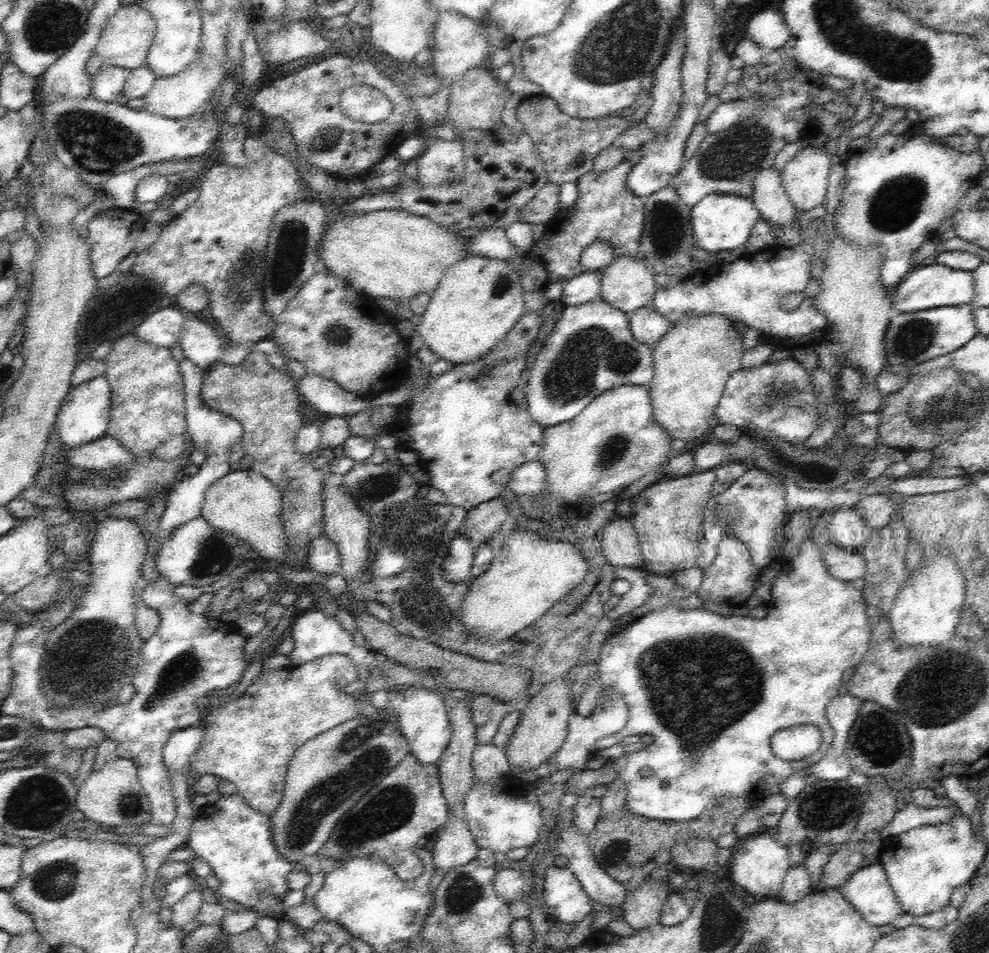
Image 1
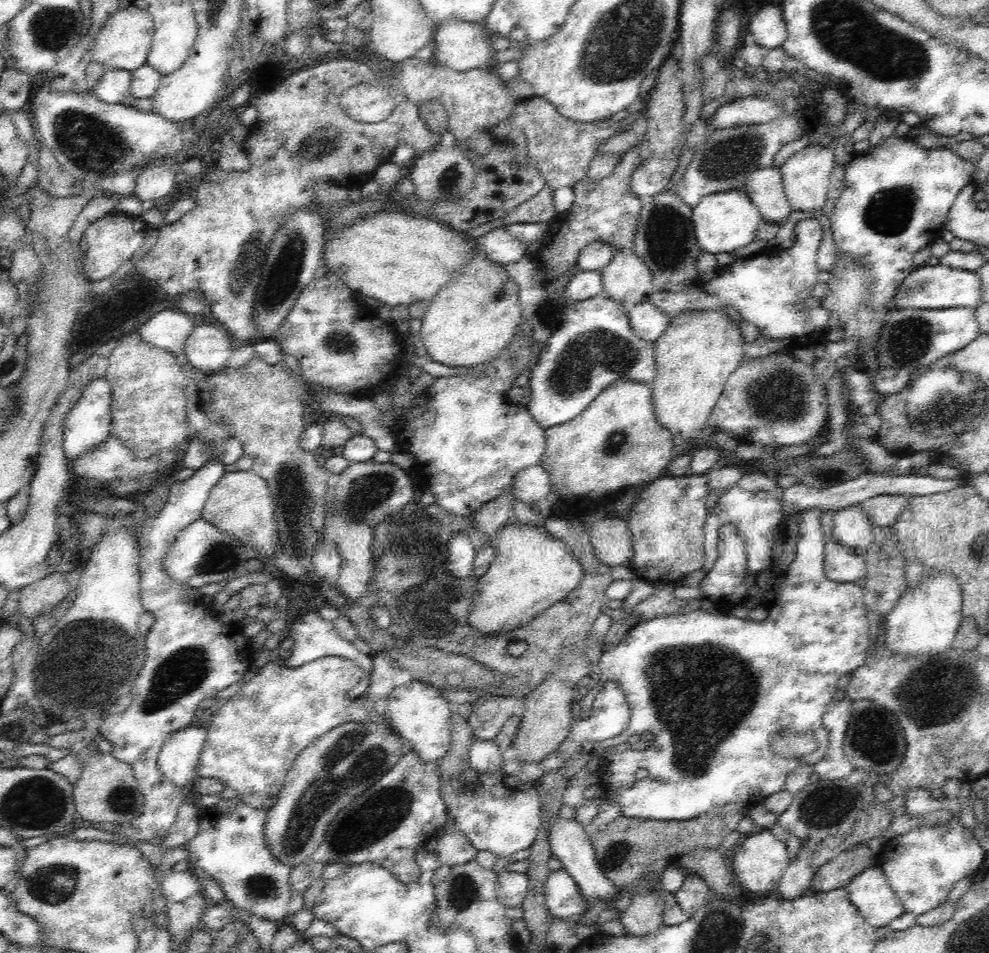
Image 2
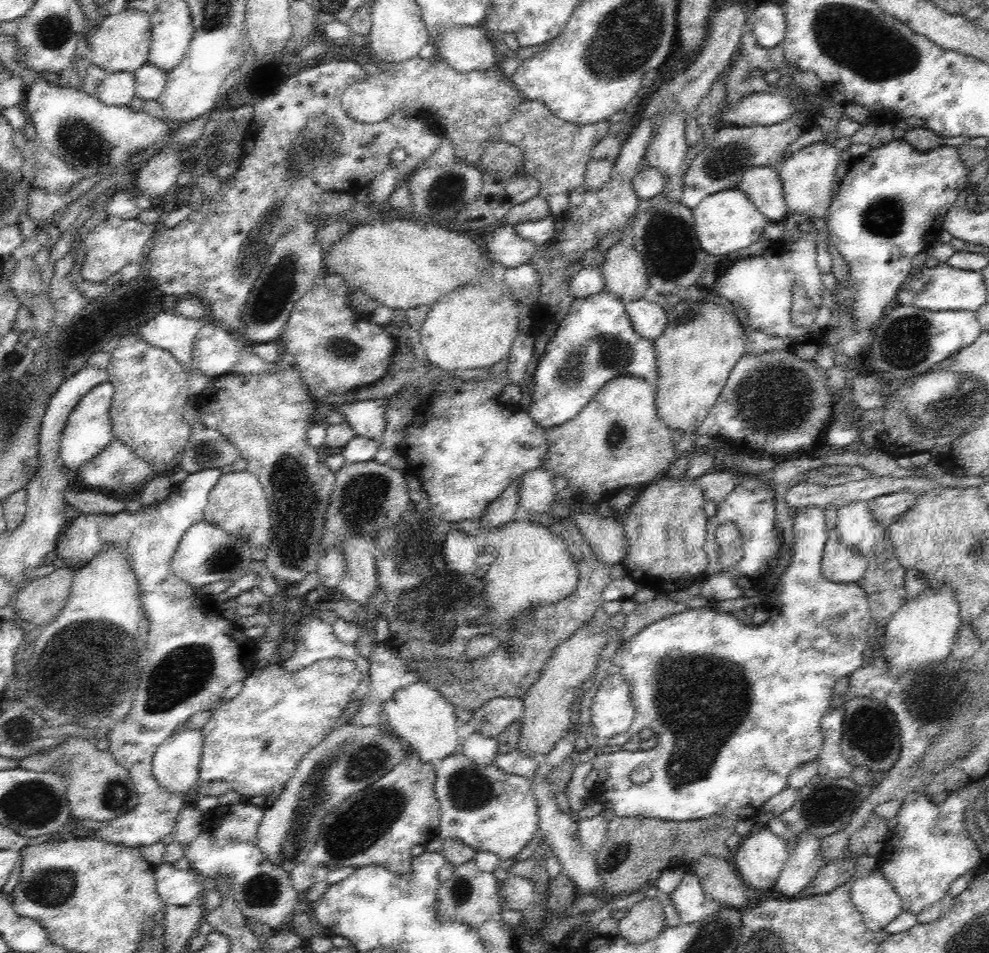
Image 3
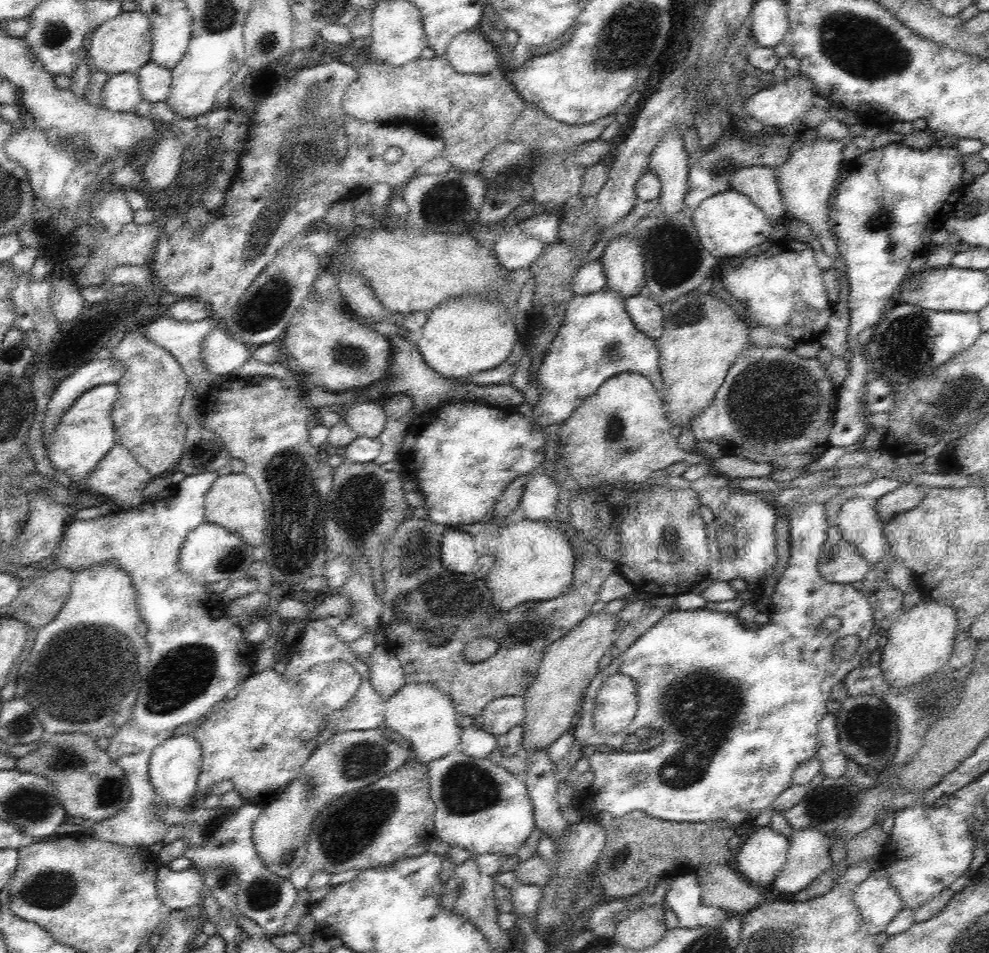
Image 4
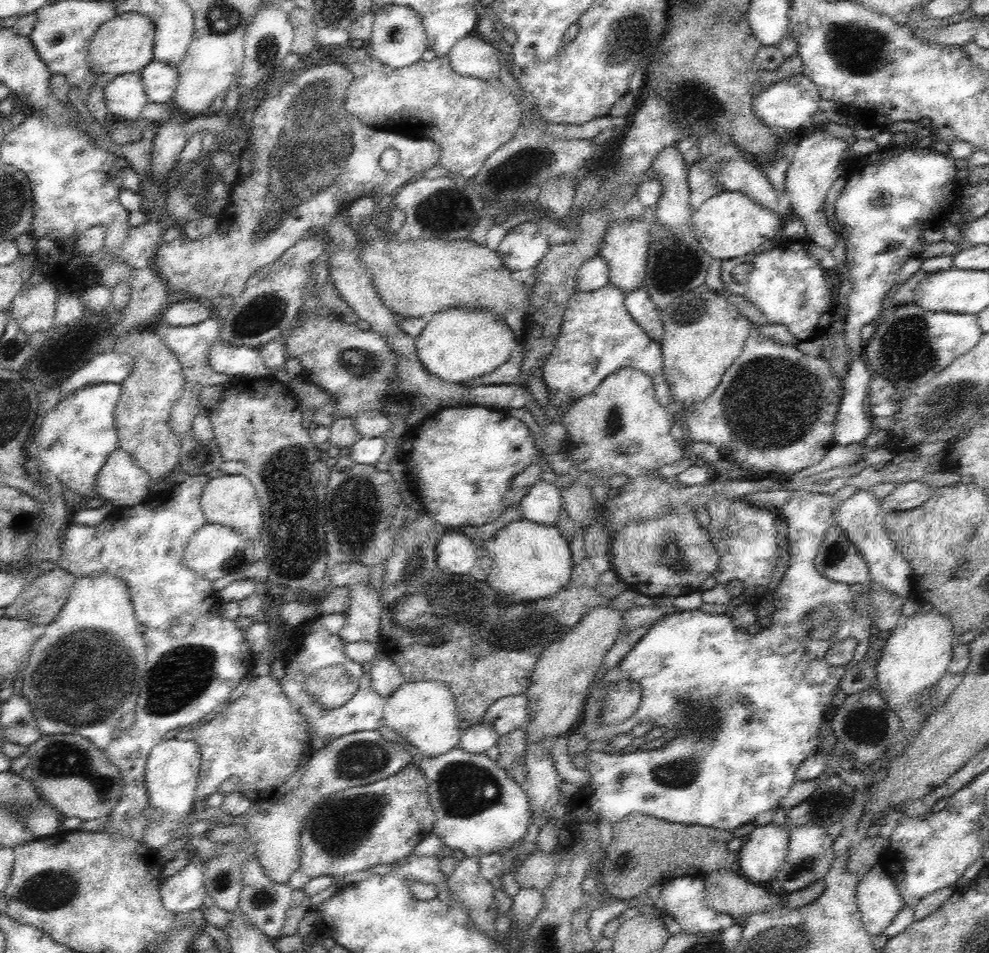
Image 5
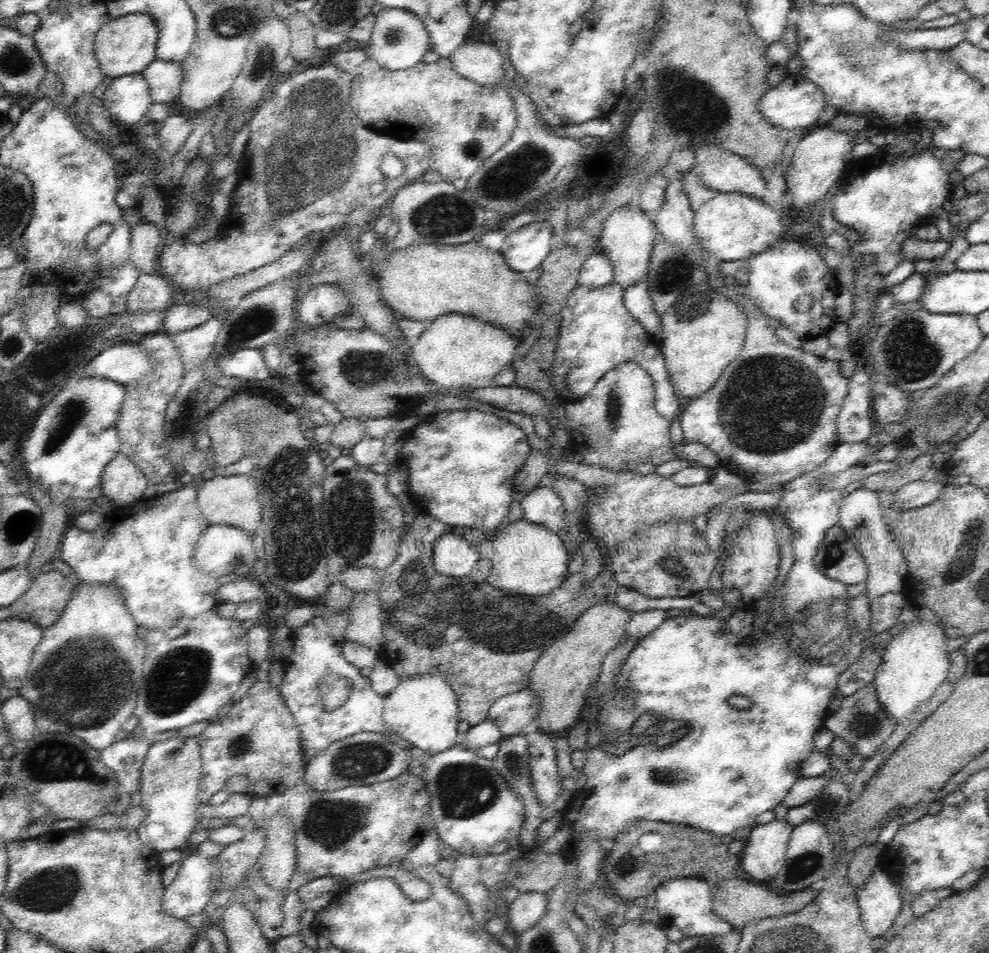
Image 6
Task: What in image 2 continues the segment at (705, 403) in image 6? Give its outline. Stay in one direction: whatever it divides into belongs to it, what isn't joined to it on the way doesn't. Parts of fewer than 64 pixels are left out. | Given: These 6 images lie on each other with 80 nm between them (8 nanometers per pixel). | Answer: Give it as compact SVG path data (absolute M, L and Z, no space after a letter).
M779 353L743 362L725 382L722 394L707 420L707 426L715 431L728 430L737 436L739 442L754 442L773 448L816 438L829 420L826 389L818 382L812 368L813 365L798 360L794 355Z

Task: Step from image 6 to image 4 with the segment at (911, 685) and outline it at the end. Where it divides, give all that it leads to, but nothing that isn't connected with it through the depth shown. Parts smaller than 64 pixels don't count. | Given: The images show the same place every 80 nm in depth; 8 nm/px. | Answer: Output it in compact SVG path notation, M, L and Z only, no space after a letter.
M925 597L914 608L904 610L890 628L887 628L887 643L876 655L886 681L896 689L904 689L946 668L957 631L956 609L942 601Z

